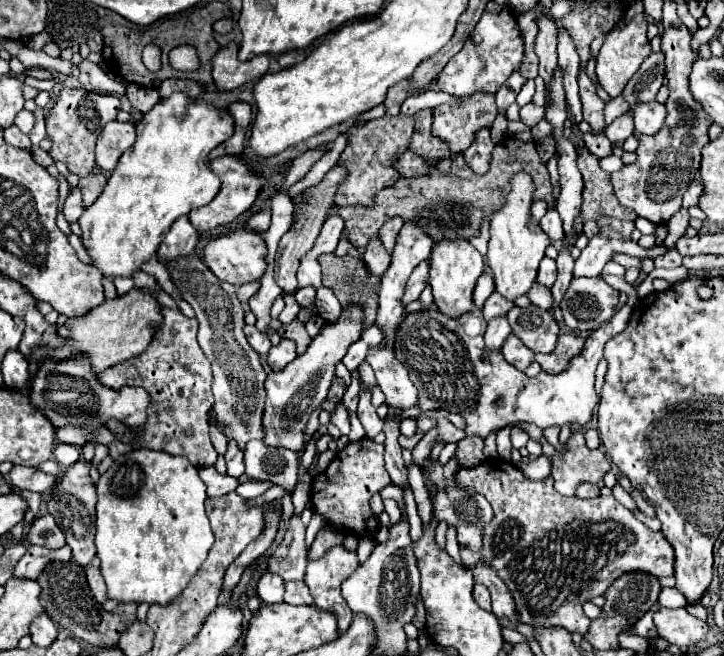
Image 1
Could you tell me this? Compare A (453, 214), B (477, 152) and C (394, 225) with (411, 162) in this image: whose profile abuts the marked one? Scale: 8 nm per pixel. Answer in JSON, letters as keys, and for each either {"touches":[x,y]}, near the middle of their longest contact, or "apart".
{"A":{"touches":[415,176]},"B":"apart","C":"apart"}

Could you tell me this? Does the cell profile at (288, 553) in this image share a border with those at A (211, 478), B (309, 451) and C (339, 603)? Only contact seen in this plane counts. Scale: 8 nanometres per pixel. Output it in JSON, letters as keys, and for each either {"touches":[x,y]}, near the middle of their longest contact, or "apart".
{"A":"apart","B":"apart","C":{"touches":[305,569]}}

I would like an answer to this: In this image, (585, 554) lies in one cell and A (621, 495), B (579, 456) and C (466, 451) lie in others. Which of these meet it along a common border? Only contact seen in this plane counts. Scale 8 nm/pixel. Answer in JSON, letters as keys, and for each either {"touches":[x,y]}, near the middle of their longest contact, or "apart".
{"A":{"touches":[621,503]},"B":{"touches":[557,490]},"C":{"touches":[475,466]}}

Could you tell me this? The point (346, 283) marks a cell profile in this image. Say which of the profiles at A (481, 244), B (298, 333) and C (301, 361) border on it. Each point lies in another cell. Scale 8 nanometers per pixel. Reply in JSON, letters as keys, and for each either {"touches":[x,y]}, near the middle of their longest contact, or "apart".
{"A":"apart","B":"apart","C":{"touches":[363,308]}}

